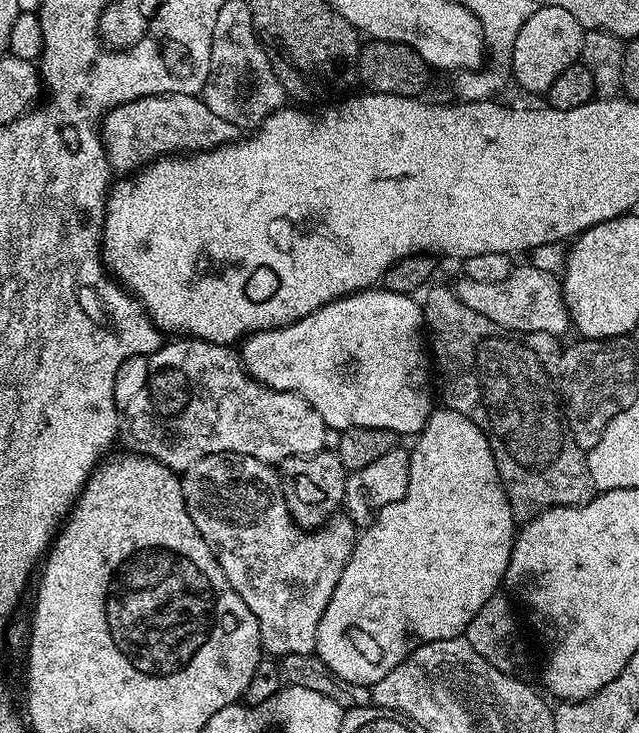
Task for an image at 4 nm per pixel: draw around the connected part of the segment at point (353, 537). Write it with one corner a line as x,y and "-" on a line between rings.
219,452
204,456
188,468
183,469
182,483
186,510
194,518
194,526
216,555
218,566
226,574
230,586
250,606
250,614
258,618
260,643
263,651
277,658
288,655
311,656
316,651
318,622
330,606
334,586
346,570
352,548
358,539
357,525
347,514
330,517
323,528
305,530
294,523
288,513
285,485
280,485
280,476
273,465
249,456
234,456

